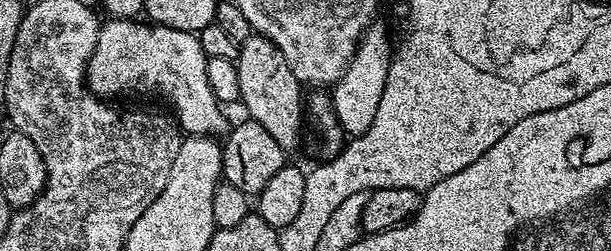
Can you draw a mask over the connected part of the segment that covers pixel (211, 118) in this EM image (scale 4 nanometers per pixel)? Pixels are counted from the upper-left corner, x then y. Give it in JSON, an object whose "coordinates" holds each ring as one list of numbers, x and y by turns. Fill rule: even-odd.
{"coordinates":[[111,18,100,27,94,54,87,64,87,87,100,98,160,96,171,103,170,111,187,136,214,137,219,134,215,132,222,133,225,108,209,86,205,75,207,56,201,50,198,35,139,22,135,18]]}

